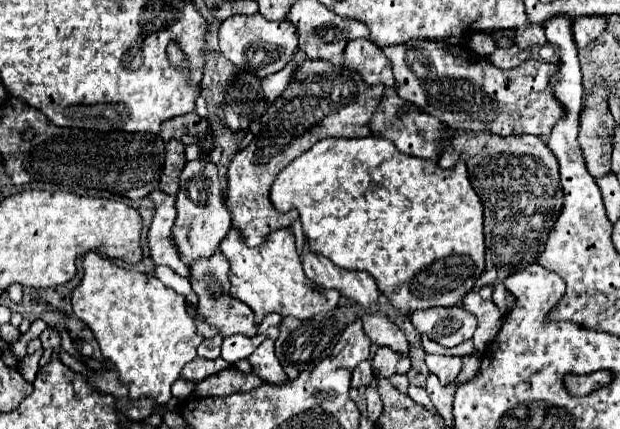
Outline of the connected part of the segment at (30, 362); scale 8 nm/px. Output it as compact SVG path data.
M40 348L40 350L36 350L32 356L24 356L24 358L20 360L20 374L22 374L28 382L32 382L32 380L36 378L38 360L40 360L42 352L44 352L44 348Z

